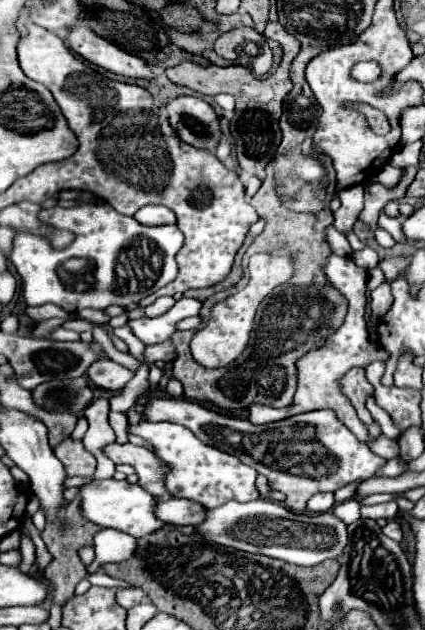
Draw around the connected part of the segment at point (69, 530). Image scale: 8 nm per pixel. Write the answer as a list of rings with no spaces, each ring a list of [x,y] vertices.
[[[74,497],[74,499],[68,503],[68,507],[66,507],[66,519],[68,519],[68,527],[66,527],[66,529],[60,529],[60,527],[56,527],[56,525],[46,525],[46,529],[44,529],[44,533],[42,533],[42,539],[44,539],[44,543],[46,543],[46,549],[48,549],[48,553],[52,555],[52,563],[44,569],[44,579],[50,583],[54,603],[60,603],[60,605],[64,605],[66,599],[70,599],[70,597],[74,595],[74,587],[86,577],[86,567],[82,565],[82,561],[80,561],[80,557],[78,557],[78,549],[92,545],[94,535],[102,529],[100,525],[90,523],[90,521],[82,515],[80,497]]]

